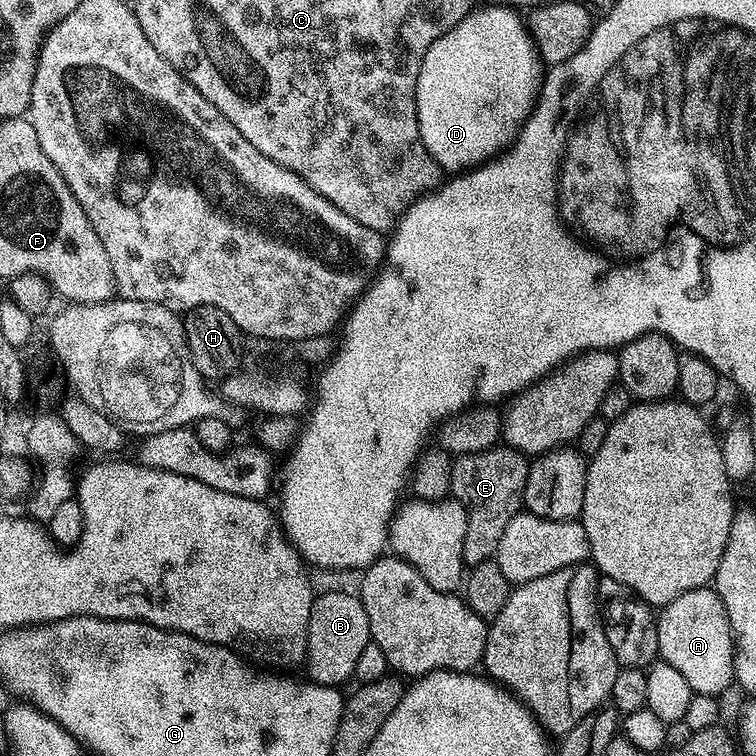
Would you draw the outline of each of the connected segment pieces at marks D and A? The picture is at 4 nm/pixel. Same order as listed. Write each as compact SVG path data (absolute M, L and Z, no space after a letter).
M499 6L479 8L469 12L458 26L454 26L454 30L442 34L442 38L426 50L426 58L422 58L422 70L418 74L416 109L422 142L441 169L448 171L449 168L452 174L482 164L511 145L536 105L542 83L542 61L521 13Z
M715 587L695 588L686 594L678 594L674 602L663 605L656 618L658 630L658 653L663 663L674 666L686 682L690 682L693 693L719 697L734 684L734 658L736 649L732 642L730 618L726 606Z

